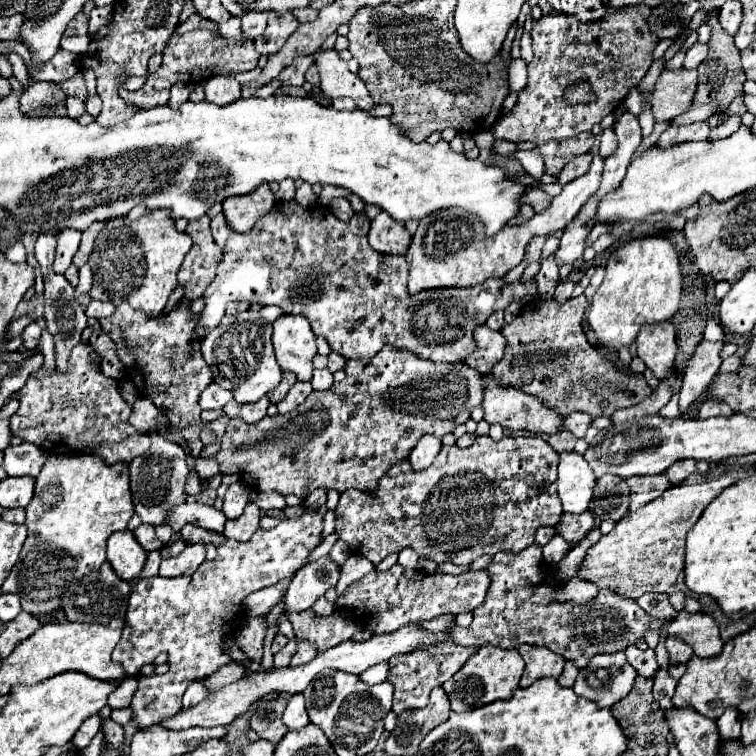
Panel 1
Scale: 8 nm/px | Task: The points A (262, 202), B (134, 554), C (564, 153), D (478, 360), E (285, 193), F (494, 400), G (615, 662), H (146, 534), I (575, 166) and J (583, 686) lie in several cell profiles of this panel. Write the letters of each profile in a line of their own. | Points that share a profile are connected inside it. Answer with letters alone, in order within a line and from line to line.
A
B
C
D
E
F
G J
H
I

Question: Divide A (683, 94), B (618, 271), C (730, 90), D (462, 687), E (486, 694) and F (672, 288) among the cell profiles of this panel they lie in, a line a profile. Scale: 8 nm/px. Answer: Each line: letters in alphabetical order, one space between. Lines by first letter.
A
B F
C
D E

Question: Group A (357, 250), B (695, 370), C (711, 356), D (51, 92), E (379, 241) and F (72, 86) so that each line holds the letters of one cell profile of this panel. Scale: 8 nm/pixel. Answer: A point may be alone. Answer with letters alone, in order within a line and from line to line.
A
B C
D
E
F

